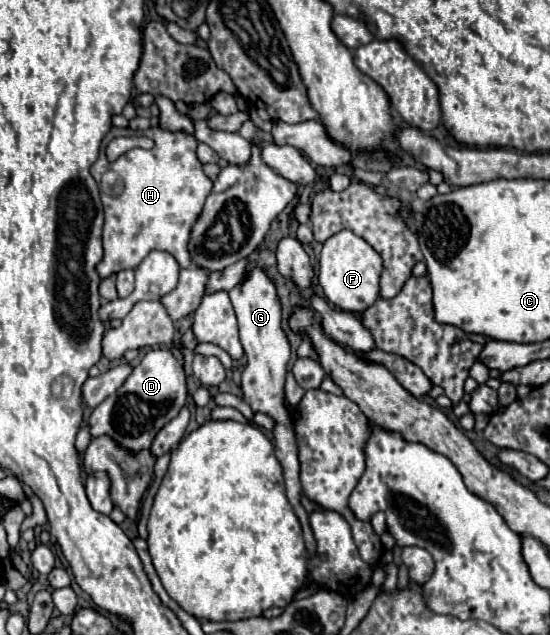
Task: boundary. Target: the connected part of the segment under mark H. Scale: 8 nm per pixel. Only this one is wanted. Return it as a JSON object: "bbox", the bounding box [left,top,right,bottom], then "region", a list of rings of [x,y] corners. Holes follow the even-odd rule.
{"bbox":[91,128,213,278],"region":[[[111,128],[111,132],[101,142],[99,160],[91,166],[91,174],[99,184],[99,192],[105,206],[105,228],[103,228],[103,248],[105,258],[97,266],[101,278],[111,276],[111,272],[119,272],[125,268],[137,268],[139,262],[151,252],[151,250],[165,250],[169,252],[181,268],[189,268],[189,230],[193,228],[193,222],[197,220],[197,214],[201,214],[201,206],[205,204],[205,198],[209,196],[213,182],[205,176],[203,164],[195,156],[197,140],[185,132],[169,132],[163,128],[149,128],[145,132],[135,132],[131,128]],[[117,136],[147,136],[155,142],[151,150],[143,148],[131,148],[123,156],[119,156],[115,162],[109,162],[105,156],[107,144]]]}

